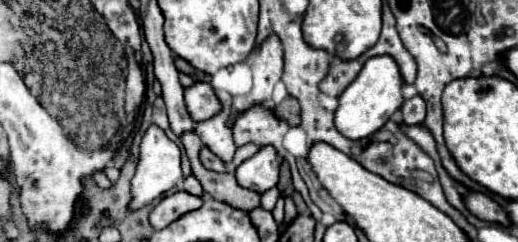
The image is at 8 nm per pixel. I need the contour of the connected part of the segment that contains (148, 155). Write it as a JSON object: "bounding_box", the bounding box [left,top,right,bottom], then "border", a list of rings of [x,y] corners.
{"bounding_box":[128,124,182,210],"border":[[[152,124],[142,142],[140,142],[140,158],[138,158],[138,166],[136,172],[130,180],[130,204],[128,210],[138,210],[142,206],[148,206],[152,200],[160,198],[162,194],[166,194],[168,190],[172,190],[178,180],[182,180],[182,168],[180,168],[180,148],[164,134],[162,128],[158,128],[156,124]]]}

